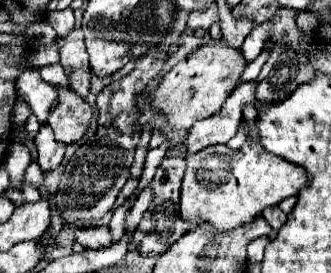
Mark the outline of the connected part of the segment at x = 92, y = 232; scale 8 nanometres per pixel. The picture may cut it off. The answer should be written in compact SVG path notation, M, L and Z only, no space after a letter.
M85 227L75 233L75 241L83 243L85 249L101 249L111 245L111 233L107 227Z

